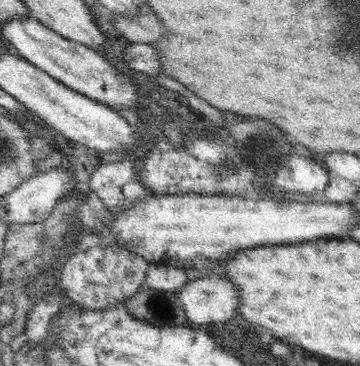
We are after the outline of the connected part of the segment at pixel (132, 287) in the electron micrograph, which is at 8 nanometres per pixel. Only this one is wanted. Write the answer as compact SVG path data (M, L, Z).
M102 245L90 247L85 251L75 251L69 254L63 261L61 269L60 284L63 293L82 308L104 310L117 302L127 301L138 289L145 284L149 262L140 255L117 245Z

